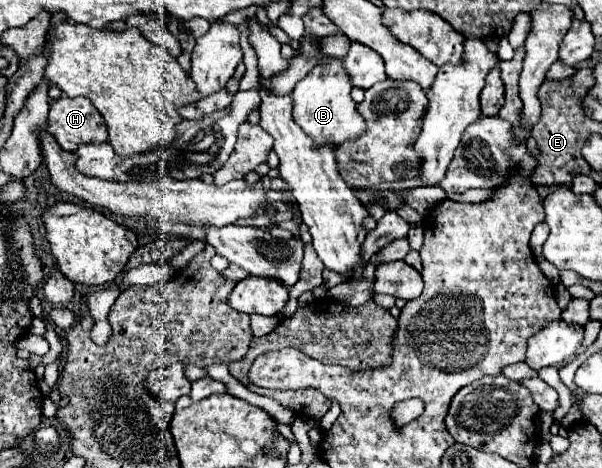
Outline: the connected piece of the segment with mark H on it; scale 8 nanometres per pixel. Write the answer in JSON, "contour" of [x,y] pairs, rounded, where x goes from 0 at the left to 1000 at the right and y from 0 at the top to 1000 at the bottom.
{"contour":[[[101,207],[95,216],[85,220],[81,233],[81,271],[78,284],[85,284],[91,293],[91,301],[101,310],[101,318],[111,323],[125,323],[135,306],[171,306],[181,297],[178,271],[171,263],[171,250],[164,246],[161,229],[154,220],[148,220],[145,207]]]}

